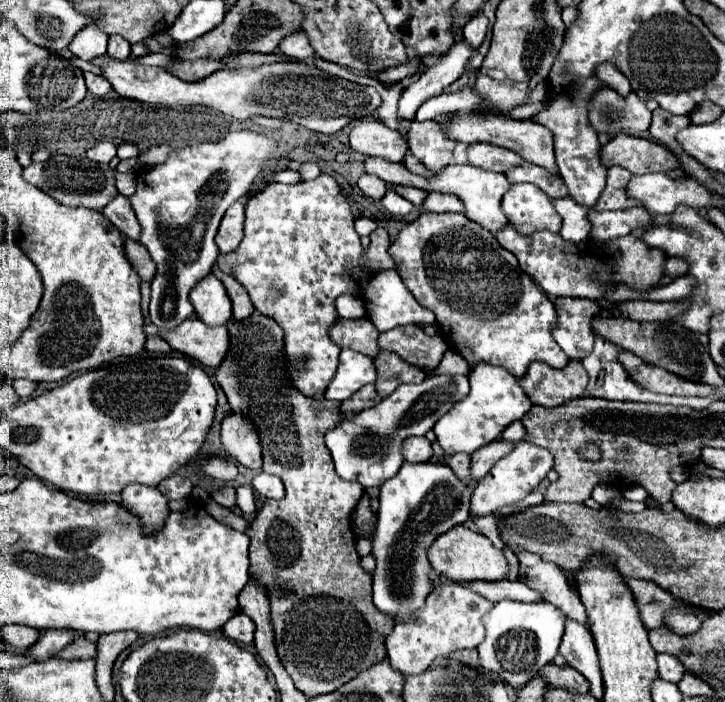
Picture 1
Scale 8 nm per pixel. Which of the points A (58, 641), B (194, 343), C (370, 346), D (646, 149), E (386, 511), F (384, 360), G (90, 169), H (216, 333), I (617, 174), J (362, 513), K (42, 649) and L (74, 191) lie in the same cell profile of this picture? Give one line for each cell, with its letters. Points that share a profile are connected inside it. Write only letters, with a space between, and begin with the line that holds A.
A K
B H
C
D
E
F
G L
I
J

